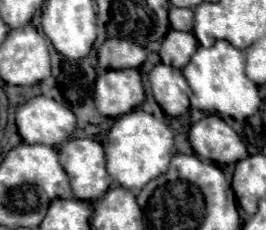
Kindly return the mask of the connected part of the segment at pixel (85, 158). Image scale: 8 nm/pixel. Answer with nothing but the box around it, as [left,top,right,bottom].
[60,139,112,201]

